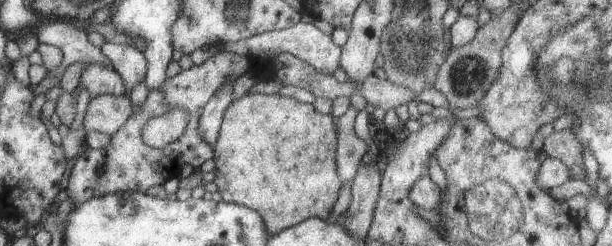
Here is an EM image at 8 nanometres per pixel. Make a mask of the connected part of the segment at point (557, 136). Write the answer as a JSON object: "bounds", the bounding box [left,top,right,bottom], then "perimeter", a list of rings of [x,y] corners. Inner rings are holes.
{"bounds":[542,130,586,181],"perimeter":[[[570,130],[554,131],[546,137],[542,149],[548,158],[558,159],[572,171],[572,179],[586,181],[582,143]]]}

